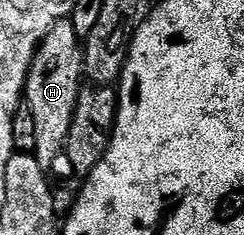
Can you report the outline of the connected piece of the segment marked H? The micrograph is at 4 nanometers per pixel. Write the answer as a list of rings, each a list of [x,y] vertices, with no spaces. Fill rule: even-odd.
[[[61,19],[48,29],[48,33],[43,37],[42,43],[38,47],[37,53],[30,66],[28,81],[26,82],[26,93],[24,96],[24,106],[32,109],[32,122],[36,125],[36,145],[32,154],[38,158],[41,167],[53,168],[52,165],[66,150],[68,133],[72,129],[72,117],[76,109],[78,94],[82,92],[84,86],[84,43],[76,33],[73,22],[70,19]]]

